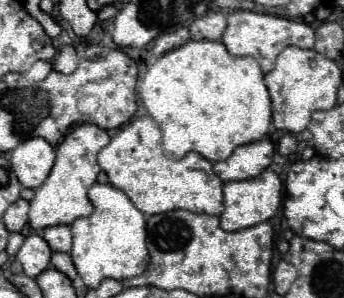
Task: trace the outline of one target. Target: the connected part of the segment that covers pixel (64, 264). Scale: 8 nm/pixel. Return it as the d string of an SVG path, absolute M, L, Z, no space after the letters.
M55 252L55 254L53 254L53 266L55 266L59 272L67 274L71 280L77 278L77 270L75 270L69 254L65 254L65 252Z

